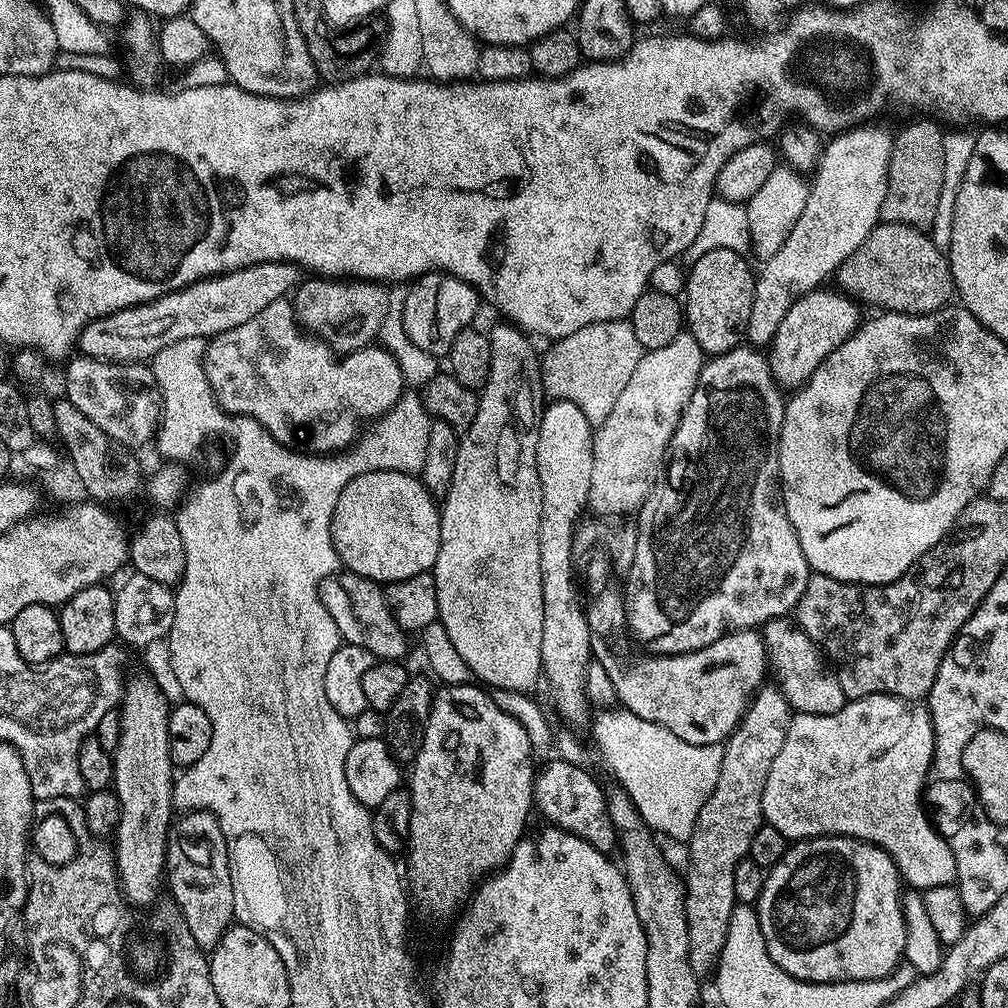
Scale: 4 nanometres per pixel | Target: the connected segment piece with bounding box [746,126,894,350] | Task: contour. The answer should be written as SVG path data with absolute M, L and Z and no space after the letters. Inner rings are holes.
M872 126L853 127L848 131L833 135L823 145L820 163L810 180L806 210L802 210L802 218L794 222L794 230L790 230L790 238L782 242L782 247L774 258L763 261L755 273L754 302L750 306L750 322L746 326L746 340L751 347L764 350L771 345L774 334L778 334L778 326L782 326L782 318L798 298L808 292L817 291L824 279L831 277L837 268L866 242L866 238L881 223L880 211L886 198L888 185L888 167L890 166L890 150L894 139L893 133L884 128Z

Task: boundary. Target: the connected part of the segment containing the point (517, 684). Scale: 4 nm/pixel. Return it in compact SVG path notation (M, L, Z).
M507 322L499 323L487 333L492 357L489 376L478 392L480 409L478 414L474 414L474 422L470 430L461 435L458 462L454 462L454 482L450 482L450 490L442 497L440 545L436 565L433 566L431 574L436 580L438 590L438 610L440 611L438 622L446 630L446 634L450 634L450 642L454 642L454 650L458 650L462 662L466 662L469 673L481 685L489 689L498 688L498 691L503 693L518 692L531 695L535 693L537 683L541 683L544 671L542 666L542 566L538 566L538 522L542 518L542 486L538 482L538 466L536 465L536 447L541 417L538 408L536 412L536 391L539 393L542 388L542 360L538 352L536 356L535 350L532 349L531 342L533 341L525 333Z

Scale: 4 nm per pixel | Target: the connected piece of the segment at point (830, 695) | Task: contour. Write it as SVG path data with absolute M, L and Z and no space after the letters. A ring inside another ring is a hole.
M792 618L767 620L762 625L764 654L767 667L776 675L775 687L786 698L795 712L808 714L834 714L847 704L847 696L830 667L823 651L803 632Z

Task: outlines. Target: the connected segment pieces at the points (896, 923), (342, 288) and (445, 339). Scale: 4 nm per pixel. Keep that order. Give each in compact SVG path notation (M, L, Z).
M813 836L810 840L795 841L781 860L767 869L762 894L754 907L762 926L762 938L766 938L766 950L770 950L770 958L774 958L774 962L778 962L778 966L782 966L786 974L811 984L841 984L851 980L877 980L889 976L902 963L906 946L906 928L900 909L901 895L900 872L896 869L896 863L890 858L890 854L883 852L879 844L867 844L864 840L855 840L852 836Z
M308 278L295 289L291 301L292 309L296 312L296 322L305 333L327 344L333 353L347 354L369 347L379 337L382 318L386 318L388 309L388 293L389 289L380 282L351 278Z
M428 272L408 288L404 307L406 334L410 342L414 342L414 346L419 346L421 350L426 350L437 358L447 357L454 338L473 323L472 319L479 308L482 308L482 301L476 289L458 278L445 276L442 272Z

